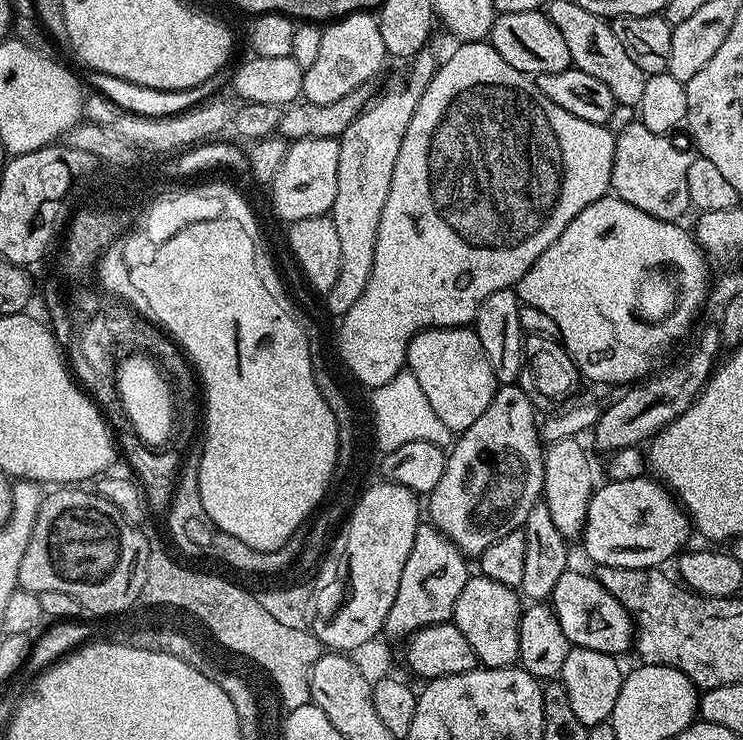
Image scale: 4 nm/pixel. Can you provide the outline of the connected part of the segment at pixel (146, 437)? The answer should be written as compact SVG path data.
M131 353L126 359L120 360L116 370L121 402L135 428L136 448L140 448L140 452L172 452L174 456L180 452L180 448L169 433L174 428L171 385L150 356L148 358L138 353Z

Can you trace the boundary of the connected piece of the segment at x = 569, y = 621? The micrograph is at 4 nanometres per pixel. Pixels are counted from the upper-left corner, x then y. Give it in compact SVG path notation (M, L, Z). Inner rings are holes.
M569 570L558 578L550 597L550 603L558 622L562 626L562 634L566 634L569 645L598 650L607 656L619 657L633 647L634 621L632 615L610 594L595 575Z

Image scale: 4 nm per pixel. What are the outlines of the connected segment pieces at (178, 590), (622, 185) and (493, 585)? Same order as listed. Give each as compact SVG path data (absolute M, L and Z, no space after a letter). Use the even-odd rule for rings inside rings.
M153 551L150 556L148 579L142 593L143 603L157 606L171 601L173 604L187 605L192 613L200 613L211 635L220 644L225 644L232 652L253 660L260 668L265 668L276 683L276 692L291 710L309 703L310 670L322 654L322 645L309 629L295 629L281 626L271 616L265 615L252 599L250 591L239 588L220 576L208 572L191 572L180 564L175 564L164 552Z
M639 122L628 124L621 129L616 136L611 191L621 200L630 202L630 206L634 206L654 218L680 222L683 221L683 216L690 212L690 189L686 187L686 173L690 170L690 162L694 156L691 151L688 153L686 149L679 148L671 140L672 138L671 135L648 130Z
M479 574L469 575L466 586L462 586L462 594L458 594L458 602L454 602L451 623L462 630L466 642L474 649L477 661L485 668L510 668L519 661L518 626L522 611L521 597L517 589L502 586L502 582L494 582Z

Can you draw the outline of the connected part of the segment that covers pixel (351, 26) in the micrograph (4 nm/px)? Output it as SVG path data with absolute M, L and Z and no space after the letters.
M361 10L341 16L322 31L322 47L317 60L304 69L303 99L309 104L331 106L360 88L386 61L379 19L371 11Z

